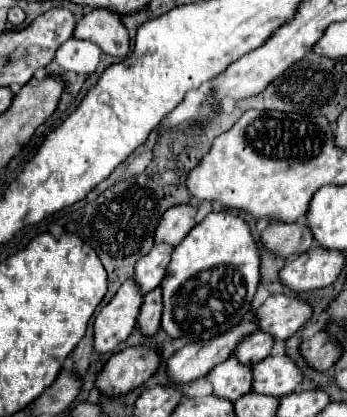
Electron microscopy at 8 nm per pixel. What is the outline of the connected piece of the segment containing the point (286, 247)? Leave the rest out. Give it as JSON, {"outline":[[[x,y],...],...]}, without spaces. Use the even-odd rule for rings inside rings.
{"outline":[[[274,222],[262,232],[262,242],[268,250],[290,258],[292,254],[306,252],[314,236],[310,234],[310,228],[306,224],[288,224],[288,222]]]}

